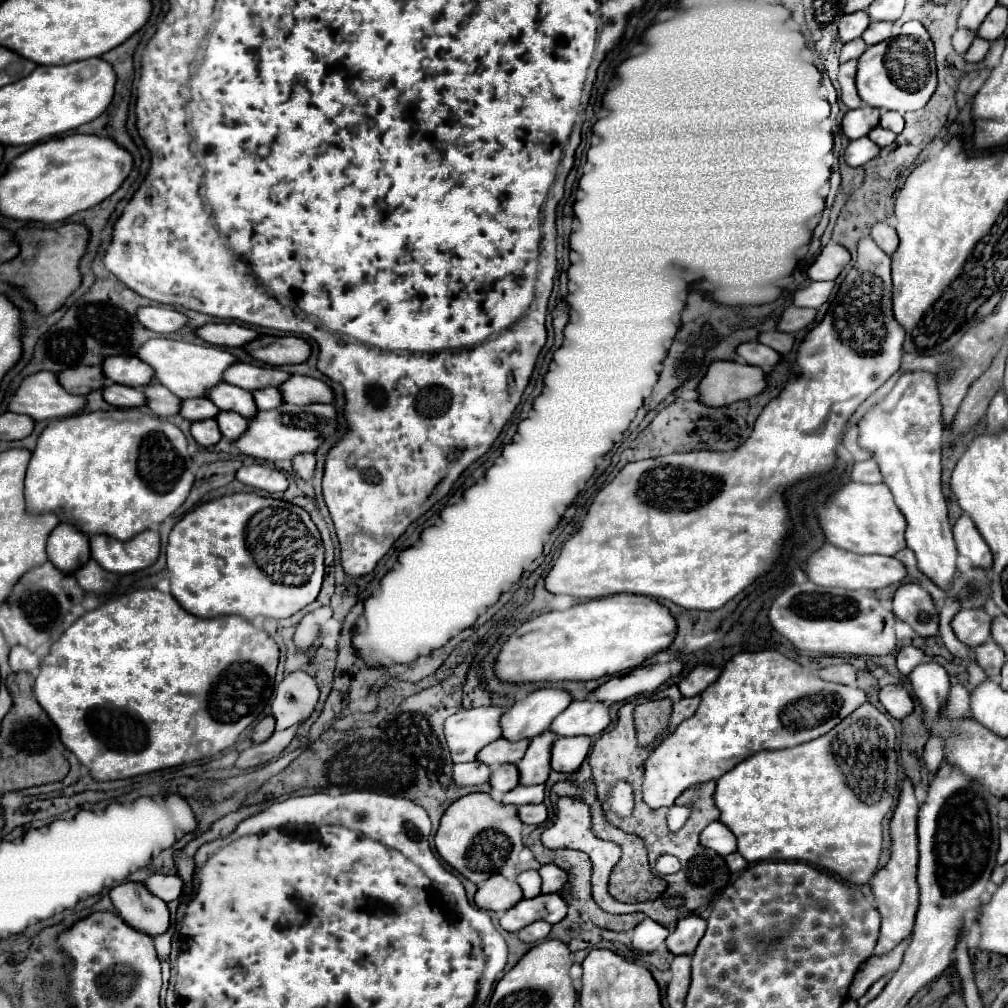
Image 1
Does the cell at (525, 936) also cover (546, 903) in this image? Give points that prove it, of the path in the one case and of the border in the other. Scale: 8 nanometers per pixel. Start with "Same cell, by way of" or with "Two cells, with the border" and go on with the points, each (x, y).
Two cells, with the border (518, 933), (519, 930), (522, 930), (523, 928), (529, 926), (529, 924), (534, 924), (539, 920), (543, 920), (543, 922), (548, 922), (552, 925)

